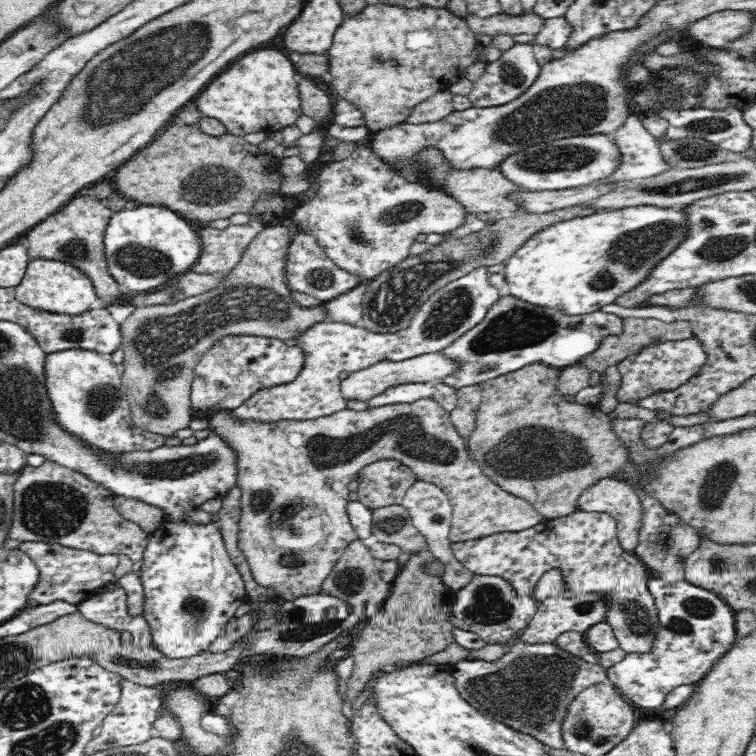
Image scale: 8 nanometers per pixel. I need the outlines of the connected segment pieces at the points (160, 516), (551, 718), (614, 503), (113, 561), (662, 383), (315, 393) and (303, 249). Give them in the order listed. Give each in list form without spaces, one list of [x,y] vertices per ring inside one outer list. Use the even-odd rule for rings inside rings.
[[[114,496],[114,505],[126,520],[135,522],[147,533],[156,530],[165,520],[165,515],[160,508],[140,500]]]
[[[516,641],[504,655],[492,662],[482,659],[462,659],[454,665],[451,675],[461,697],[484,716],[512,727],[542,742],[550,750],[564,750],[561,724],[570,702],[577,694],[590,685],[606,682],[607,669],[600,664],[592,664],[558,647],[556,643],[527,643]]]
[[[600,478],[596,484],[588,486],[583,494],[578,498],[578,511],[603,512],[612,515],[616,519],[618,527],[618,537],[622,549],[632,552],[639,543],[640,528],[642,528],[642,514],[644,514],[644,505],[640,497],[634,491],[632,485],[626,481],[618,481],[616,478]]]
[[[22,542],[18,549],[24,551],[40,569],[40,582],[38,586],[30,592],[28,596],[28,606],[38,606],[40,604],[52,604],[56,600],[66,601],[73,605],[78,605],[84,600],[94,596],[111,585],[119,584],[127,590],[128,604],[131,609],[136,609],[137,613],[143,614],[143,590],[140,581],[140,569],[130,571],[126,575],[116,577],[114,570],[119,564],[119,555],[102,555],[96,551],[80,550],[60,544],[46,542]]]
[[[694,336],[687,340],[665,341],[644,347],[640,352],[631,354],[616,364],[622,377],[616,400],[620,403],[636,404],[646,396],[676,390],[697,373],[706,359],[707,354],[701,342]]]
[[[479,267],[464,277],[449,282],[419,307],[406,329],[396,333],[379,334],[359,324],[332,321],[312,326],[291,342],[304,349],[304,368],[300,370],[300,374],[292,382],[262,388],[252,399],[244,402],[243,406],[232,410],[232,417],[238,418],[238,421],[258,422],[312,420],[347,409],[347,401],[340,388],[342,372],[364,370],[382,361],[400,362],[448,348],[483,322],[490,307],[501,300],[504,291],[490,284],[489,277],[487,268]]]
[[[300,232],[292,237],[286,256],[284,272],[287,278],[287,286],[291,291],[302,292],[322,302],[328,302],[338,296],[347,294],[362,283],[356,274],[351,274],[339,268],[322,251],[322,247],[320,247],[320,243],[318,243],[316,238],[308,233]]]

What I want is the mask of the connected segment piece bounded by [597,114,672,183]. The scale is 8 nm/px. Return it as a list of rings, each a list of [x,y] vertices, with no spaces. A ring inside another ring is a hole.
[[[630,114],[611,135],[622,160],[618,168],[597,182],[620,183],[658,176],[672,168],[661,155],[659,142],[644,128],[639,116]]]

